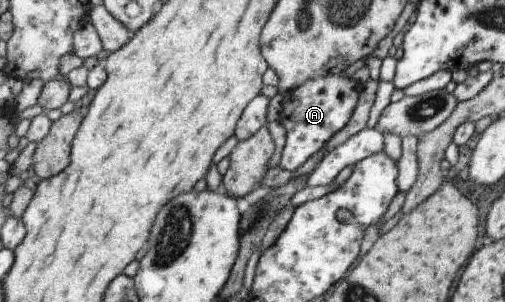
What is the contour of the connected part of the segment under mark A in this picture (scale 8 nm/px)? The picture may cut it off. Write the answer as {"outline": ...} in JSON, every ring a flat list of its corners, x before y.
{"outline":[[325,73,320,77,303,81,287,95,284,95,278,119,285,129,285,144,278,161,279,168,295,170,313,152,317,152,319,148,323,147,333,134,341,130,347,124,347,120,357,104,361,86,362,84,357,80,342,78,340,74]]}

